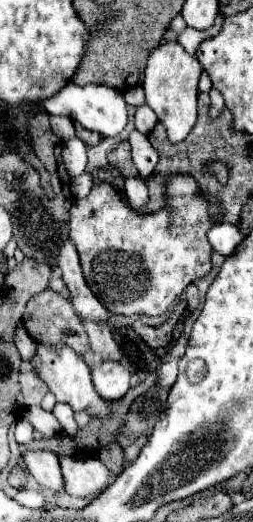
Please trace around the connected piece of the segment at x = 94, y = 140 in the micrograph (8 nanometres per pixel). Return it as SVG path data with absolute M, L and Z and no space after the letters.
M75 121L75 135L87 145L87 147L93 147L93 145L99 145L101 143L101 135L97 135L97 133L93 133L93 131L87 131L85 127L81 127L81 125L77 125L77 121Z

